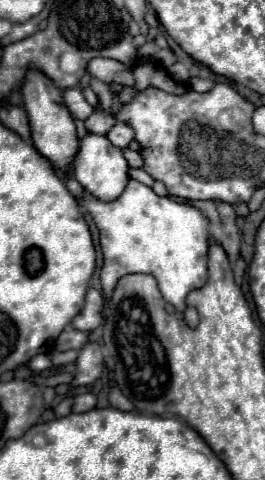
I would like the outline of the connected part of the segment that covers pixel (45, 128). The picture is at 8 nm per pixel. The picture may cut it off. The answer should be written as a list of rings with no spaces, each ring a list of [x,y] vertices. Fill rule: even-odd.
[[[30,68],[26,72],[24,84],[22,84],[22,94],[24,94],[24,106],[30,118],[30,128],[32,128],[32,140],[34,148],[58,170],[64,174],[72,172],[72,162],[76,158],[76,152],[80,148],[80,138],[76,134],[74,118],[70,116],[68,108],[64,106],[62,92],[52,84],[48,76],[44,76],[40,70]]]

